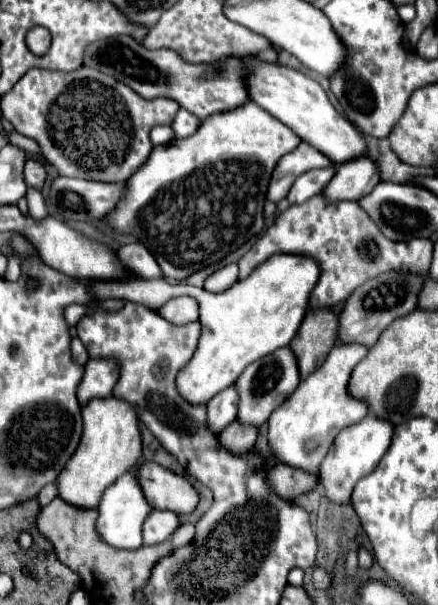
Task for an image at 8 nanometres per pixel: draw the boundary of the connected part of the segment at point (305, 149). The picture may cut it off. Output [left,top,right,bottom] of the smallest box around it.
[267,142,333,202]

